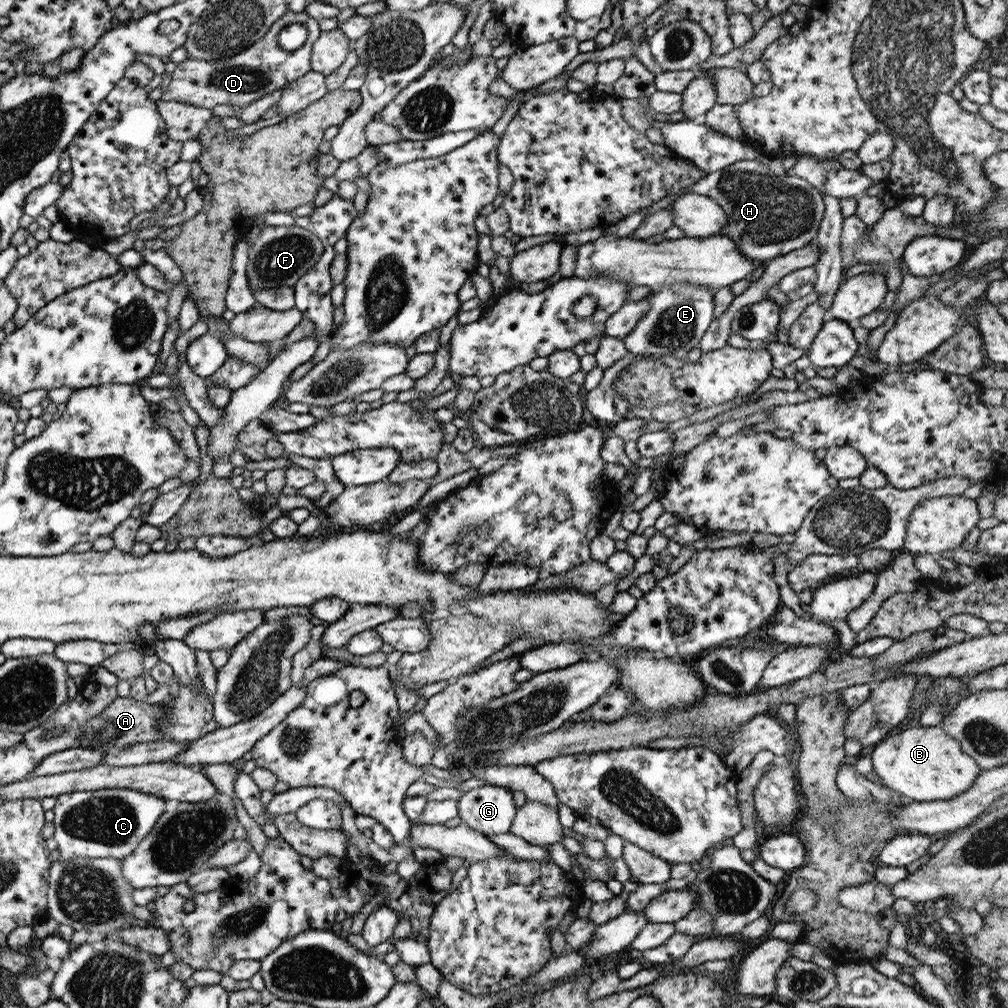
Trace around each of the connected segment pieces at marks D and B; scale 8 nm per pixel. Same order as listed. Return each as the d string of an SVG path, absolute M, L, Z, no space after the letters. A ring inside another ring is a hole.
M287 11L265 32L262 38L231 58L205 62L187 57L183 62L170 66L165 75L164 88L159 100L183 102L190 106L206 109L217 105L231 105L231 107L241 110L264 95L287 87L289 83L309 72L312 45L319 33L317 21L311 16L307 16L305 12L291 13ZM289 24L301 24L306 31L306 40L297 50L284 54L277 44L277 36Z
M938 726L912 727L903 731L892 731L883 741L875 744L869 756L873 777L883 787L905 796L910 801L925 802L945 800L963 794L971 787L975 777L980 773L979 765L961 750L959 742L945 734Z

